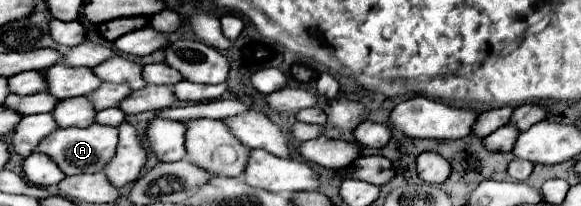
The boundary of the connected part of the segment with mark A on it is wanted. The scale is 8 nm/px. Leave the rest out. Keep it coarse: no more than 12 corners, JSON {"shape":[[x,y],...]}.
{"shape":[[56,129],[34,149],[66,175],[98,173],[118,129]]}

